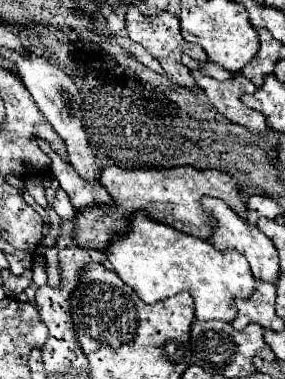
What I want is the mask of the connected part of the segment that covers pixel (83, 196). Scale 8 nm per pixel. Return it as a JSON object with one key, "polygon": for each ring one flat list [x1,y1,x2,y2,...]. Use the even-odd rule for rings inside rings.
{"polygon":[[40,141,40,147,44,153,52,159,52,175,58,179,60,189,64,189,72,201,72,207,76,211,90,207,90,205,112,205,112,197,102,187,92,187,88,181,84,181,70,163,62,161,46,141]]}

